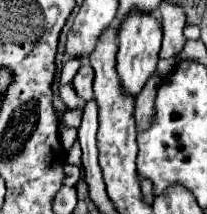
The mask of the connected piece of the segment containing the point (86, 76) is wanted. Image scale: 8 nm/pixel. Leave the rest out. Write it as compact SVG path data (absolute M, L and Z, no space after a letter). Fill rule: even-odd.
M83 61L83 65L79 67L79 71L73 79L73 87L75 87L77 95L83 97L85 101L93 99L93 67L87 61Z

